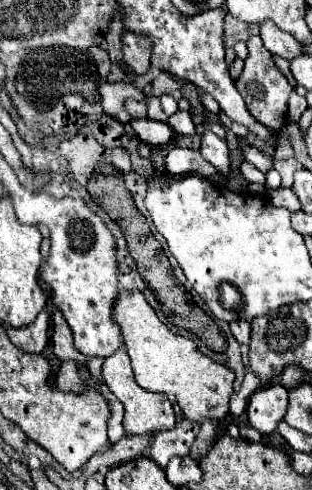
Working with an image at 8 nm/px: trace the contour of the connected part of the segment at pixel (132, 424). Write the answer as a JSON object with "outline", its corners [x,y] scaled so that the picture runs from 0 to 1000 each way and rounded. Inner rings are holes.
{"outline":[[[397,706],[333,731],[327,739],[327,771],[340,780],[340,788],[372,804],[372,812],[397,824],[397,878],[410,886],[429,886],[429,890],[449,890],[449,886],[500,886],[500,882],[526,882],[526,878],[551,878],[551,869],[564,865],[564,853],[558,853],[558,837],[551,837],[551,820],[538,812],[526,812],[519,804],[506,800],[474,800],[474,796],[455,796],[436,776],[429,776],[429,763],[423,763],[423,751],[417,751],[417,731],[397,714]]]}

